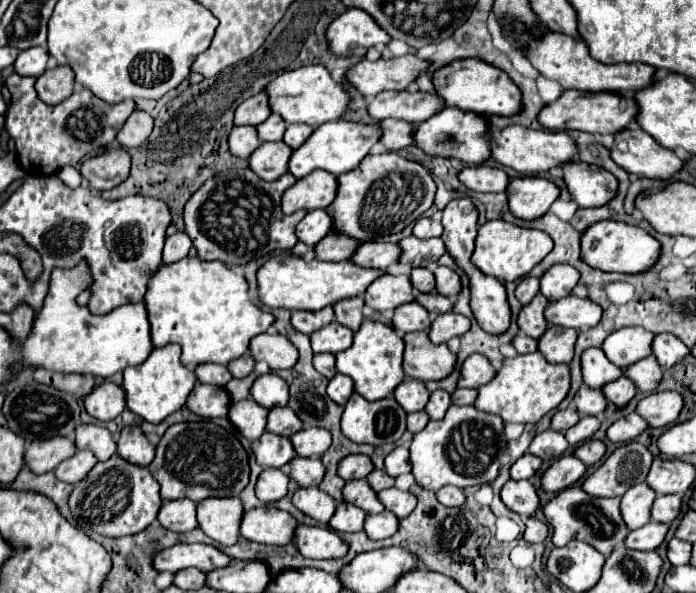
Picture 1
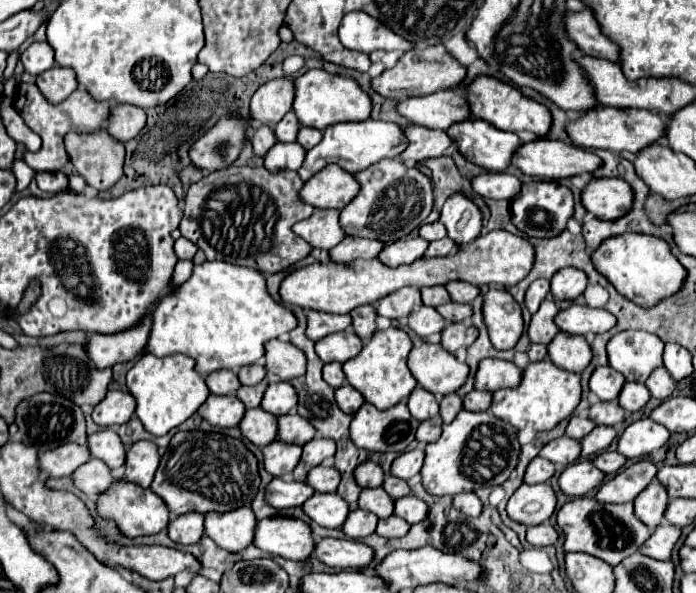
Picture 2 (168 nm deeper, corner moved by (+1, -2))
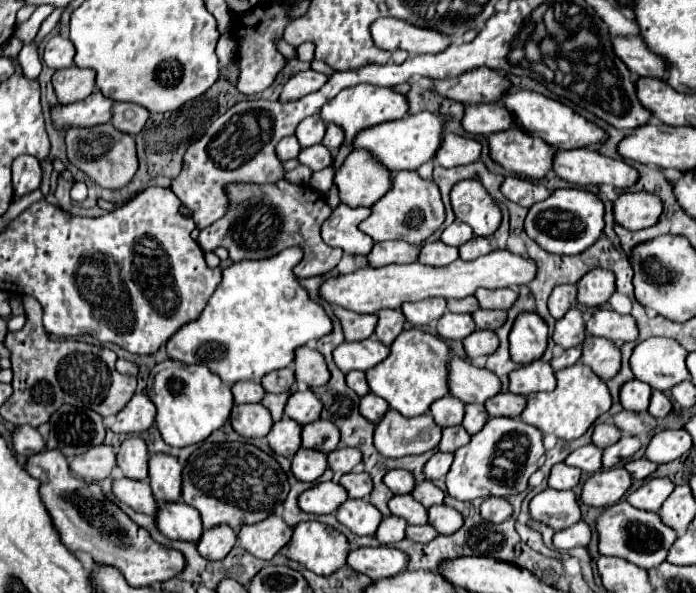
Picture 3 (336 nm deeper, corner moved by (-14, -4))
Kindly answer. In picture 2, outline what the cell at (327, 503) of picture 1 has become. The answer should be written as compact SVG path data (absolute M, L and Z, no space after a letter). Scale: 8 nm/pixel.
M315 493L309 503L303 505L303 511L321 527L339 529L349 515L349 505L337 493Z

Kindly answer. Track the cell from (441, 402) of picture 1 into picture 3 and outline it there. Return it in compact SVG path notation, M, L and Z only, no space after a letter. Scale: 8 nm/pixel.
M468 403L466 405L466 413L464 413L464 421L462 421L462 427L472 435L472 433L478 433L486 421L486 409L484 405L478 405L478 403Z

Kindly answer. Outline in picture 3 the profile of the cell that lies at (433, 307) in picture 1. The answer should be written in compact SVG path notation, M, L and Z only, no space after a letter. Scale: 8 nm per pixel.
M478 309L472 313L472 319L478 329L498 329L506 321L506 311L484 311Z

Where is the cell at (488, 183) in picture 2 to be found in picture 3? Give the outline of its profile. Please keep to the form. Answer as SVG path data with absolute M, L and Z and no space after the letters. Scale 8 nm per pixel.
M506 177L500 185L500 191L508 201L518 203L522 207L532 207L536 201L542 201L550 195L550 191L542 183L534 183L522 177Z

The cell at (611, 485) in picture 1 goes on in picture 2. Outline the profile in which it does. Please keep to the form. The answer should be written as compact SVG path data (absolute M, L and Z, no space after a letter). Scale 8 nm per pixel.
M637 461L615 475L613 481L603 483L595 495L601 503L627 503L635 501L635 497L655 479L657 467L649 461Z

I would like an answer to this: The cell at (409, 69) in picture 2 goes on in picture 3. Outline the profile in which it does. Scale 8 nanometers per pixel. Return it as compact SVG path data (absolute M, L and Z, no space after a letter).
M472 69L454 79L434 79L432 91L464 105L496 103L510 89L510 81L492 69Z

